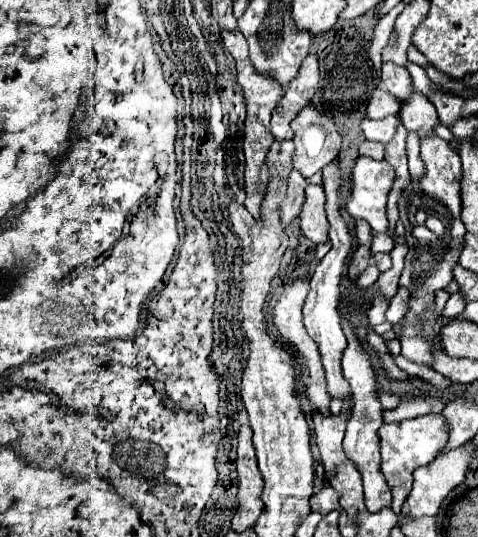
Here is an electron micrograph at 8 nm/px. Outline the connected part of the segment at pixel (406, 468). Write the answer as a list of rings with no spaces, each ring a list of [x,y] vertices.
[[[426,414],[418,416],[412,420],[402,420],[402,422],[390,422],[382,424],[380,428],[380,454],[382,454],[382,474],[386,482],[392,488],[394,502],[392,502],[392,512],[402,518],[402,504],[408,498],[410,492],[410,482],[412,482],[412,472],[422,466],[432,462],[442,446],[448,442],[448,420],[444,420],[442,414]]]

